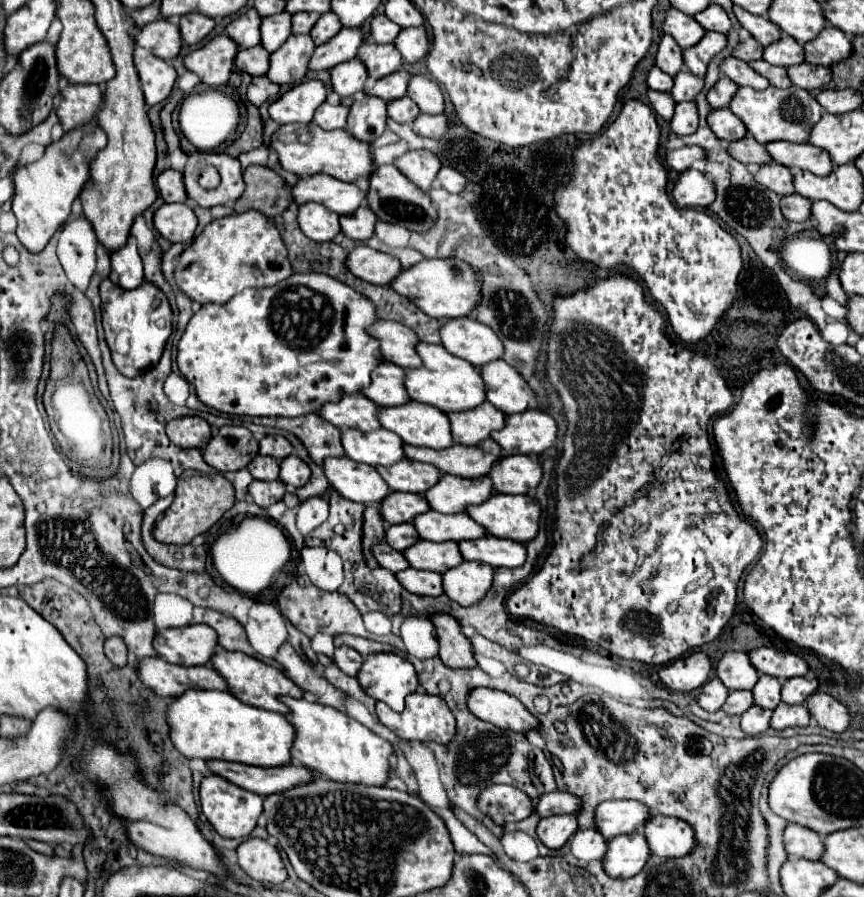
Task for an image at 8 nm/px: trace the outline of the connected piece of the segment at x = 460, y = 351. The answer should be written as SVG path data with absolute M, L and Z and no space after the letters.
M473 317L449 319L441 325L439 335L441 345L449 353L469 361L475 367L501 359L503 355L503 343L497 339L497 335Z

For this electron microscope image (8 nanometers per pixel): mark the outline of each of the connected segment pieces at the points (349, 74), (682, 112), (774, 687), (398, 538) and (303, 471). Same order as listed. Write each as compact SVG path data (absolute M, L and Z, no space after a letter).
M359 59L345 61L343 65L335 65L331 71L331 87L339 97L349 97L363 91L367 81L365 65Z
M685 101L685 103L677 103L675 105L675 115L669 121L671 131L675 135L691 135L697 131L697 107L693 101Z
M761 675L753 687L753 699L755 705L773 711L781 701L781 683L775 677Z
M401 523L401 525L391 525L385 531L385 541L387 545L391 545L397 551L405 551L407 547L411 547L415 541L419 539L415 527L411 523Z
M285 457L281 461L281 475L279 479L285 483L285 485L293 485L293 487L303 487L307 481L309 481L309 467L305 461L301 461L299 457Z

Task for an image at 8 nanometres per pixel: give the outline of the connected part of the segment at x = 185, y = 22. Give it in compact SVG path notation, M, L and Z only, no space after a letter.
M189 13L181 17L179 29L181 29L181 39L187 45L197 45L203 41L215 27L215 21L211 17L205 17L201 13Z

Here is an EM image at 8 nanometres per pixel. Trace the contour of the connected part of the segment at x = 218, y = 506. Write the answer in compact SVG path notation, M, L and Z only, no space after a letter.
M185 471L177 477L175 501L163 513L163 517L153 527L155 541L167 545L185 545L191 543L193 537L207 533L225 511L229 511L235 503L235 489L223 475L201 475L197 471Z

